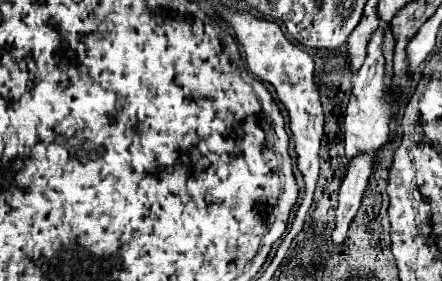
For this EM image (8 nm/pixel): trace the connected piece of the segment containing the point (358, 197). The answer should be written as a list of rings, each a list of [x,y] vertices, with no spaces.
[[[366,152],[360,156],[354,156],[350,160],[348,172],[342,180],[340,194],[338,194],[338,208],[336,208],[336,228],[332,232],[334,244],[342,244],[346,238],[346,230],[356,216],[360,202],[362,202],[362,192],[368,184],[368,178],[374,168],[374,152]]]

